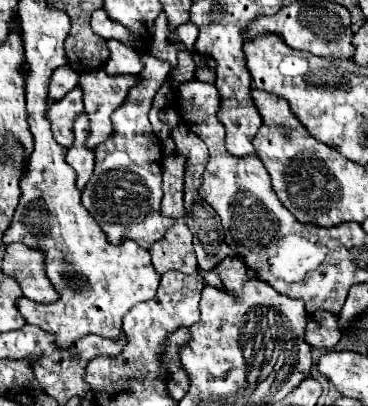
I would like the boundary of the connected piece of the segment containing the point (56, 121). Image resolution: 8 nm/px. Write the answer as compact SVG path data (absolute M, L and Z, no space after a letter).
M76 86L72 92L68 92L68 96L64 96L64 100L58 100L50 106L48 116L52 122L52 132L58 144L62 146L72 146L72 124L76 120L76 116L80 116L80 112L84 112L84 104L82 104L82 92L80 86Z

